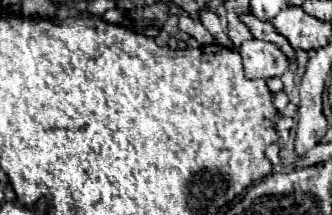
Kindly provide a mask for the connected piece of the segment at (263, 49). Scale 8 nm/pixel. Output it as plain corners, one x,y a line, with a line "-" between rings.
245,41
239,47
239,53
243,57
245,75
249,79
269,79
269,77
281,77
289,69
289,57
269,41

